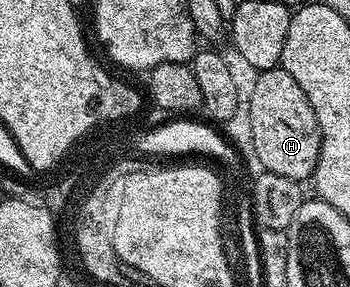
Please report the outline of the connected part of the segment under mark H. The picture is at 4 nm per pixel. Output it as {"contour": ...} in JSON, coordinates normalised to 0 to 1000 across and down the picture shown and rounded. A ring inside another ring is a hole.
{"contour":[[[803,233],[754,240],[734,258],[714,310],[714,491],[737,544],[740,578],[766,599],[789,599],[860,638],[894,620],[914,540],[914,443],[903,429],[903,387],[880,359],[880,331],[823,247]]]}

